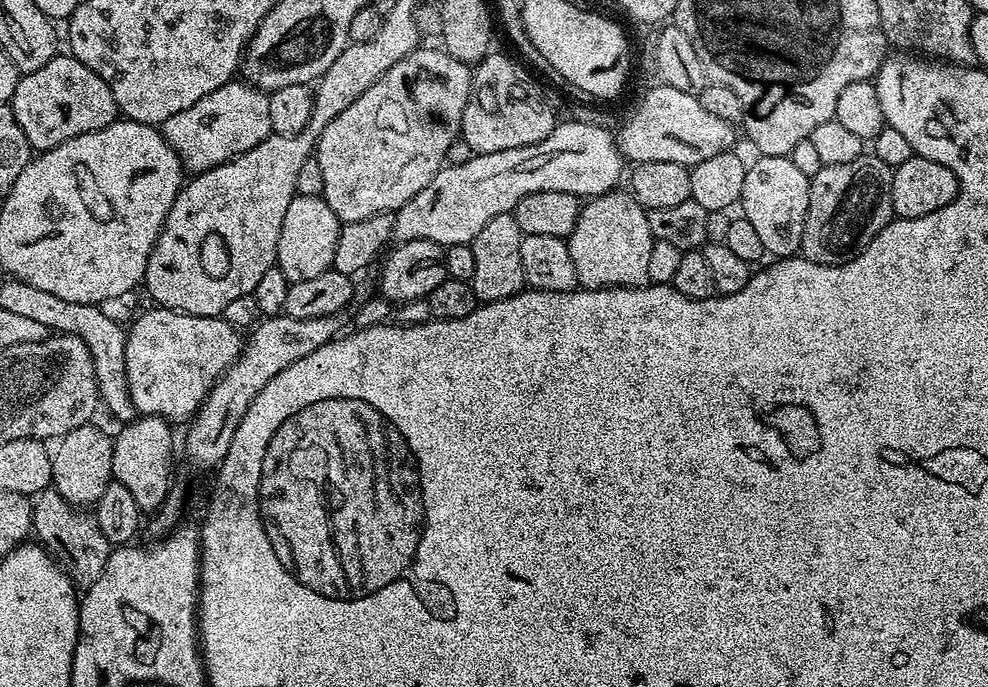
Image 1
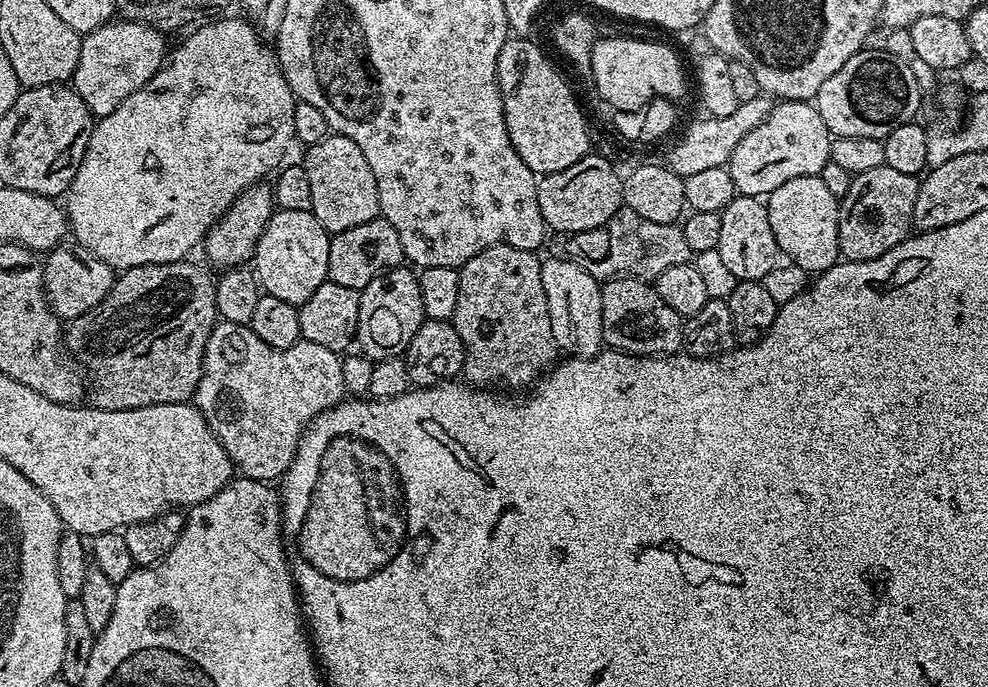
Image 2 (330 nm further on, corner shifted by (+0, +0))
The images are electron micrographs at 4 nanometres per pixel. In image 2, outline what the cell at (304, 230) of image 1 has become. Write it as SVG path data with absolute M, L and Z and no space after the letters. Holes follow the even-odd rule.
M276 210L258 238L254 271L260 287L267 295L282 298L282 302L301 305L328 279L330 233L318 222L313 212L306 210Z

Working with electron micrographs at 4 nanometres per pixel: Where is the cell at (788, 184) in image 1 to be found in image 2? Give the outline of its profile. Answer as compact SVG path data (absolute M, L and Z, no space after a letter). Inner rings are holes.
M807 176L806 178L790 178L790 182L782 182L778 190L774 190L766 198L766 205L770 220L770 229L773 231L779 251L809 274L825 272L827 268L833 268L841 259L840 254L840 205L841 201L830 194L826 182L822 182L819 176Z

